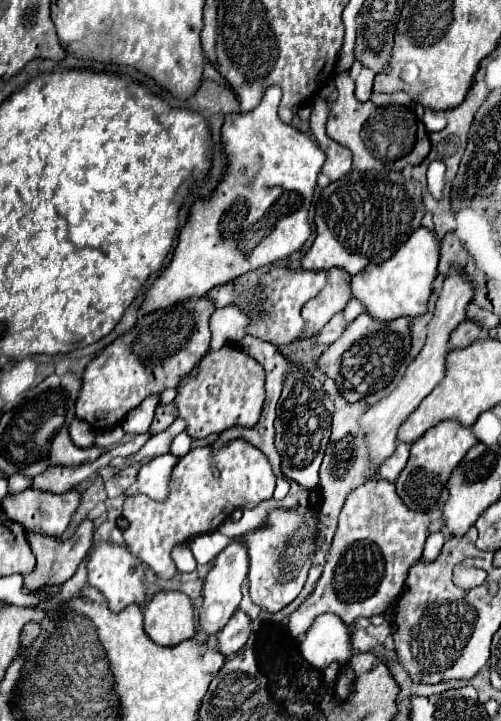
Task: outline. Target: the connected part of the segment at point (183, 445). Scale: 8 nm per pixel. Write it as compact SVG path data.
M180 432L178 436L174 436L174 440L170 442L170 454L176 456L176 458L182 458L190 452L190 442L192 438L188 436L188 432Z

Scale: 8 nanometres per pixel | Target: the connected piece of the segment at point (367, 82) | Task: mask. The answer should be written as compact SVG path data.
M362 68L358 78L356 78L356 96L360 102L368 102L370 94L372 94L372 86L374 86L374 76L376 72L370 68Z

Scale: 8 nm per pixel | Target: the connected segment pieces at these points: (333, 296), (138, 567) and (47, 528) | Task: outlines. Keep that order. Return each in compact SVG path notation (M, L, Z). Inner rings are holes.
M330 268L328 270L328 282L324 286L324 290L306 302L304 310L302 310L302 318L304 318L304 332L302 334L316 334L322 330L322 326L336 314L342 312L346 302L352 298L350 292L350 276L348 272L340 270L340 268Z
M114 542L96 544L88 554L86 568L88 568L88 584L96 586L106 596L112 612L120 612L130 604L144 602L144 566L124 546L118 546Z
M26 488L18 494L6 494L2 500L2 508L8 518L20 522L28 532L36 526L46 536L60 536L72 514L80 504L80 494L76 490L54 494L44 490Z

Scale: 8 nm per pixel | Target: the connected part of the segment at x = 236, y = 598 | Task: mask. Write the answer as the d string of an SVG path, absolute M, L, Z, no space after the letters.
M234 540L226 550L222 550L220 556L216 556L214 568L204 578L204 590L202 590L204 602L202 602L198 616L200 616L200 628L208 636L218 634L228 624L228 620L234 616L234 612L238 610L238 604L242 600L240 588L242 588L246 574L248 574L248 548L240 540Z

